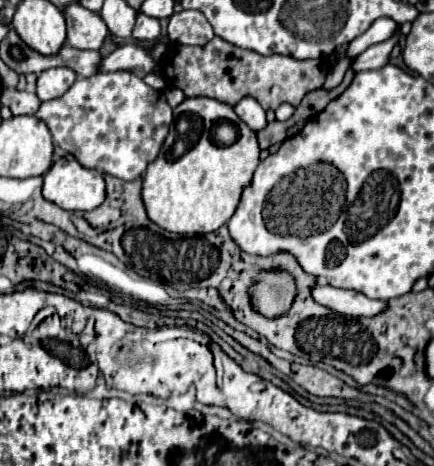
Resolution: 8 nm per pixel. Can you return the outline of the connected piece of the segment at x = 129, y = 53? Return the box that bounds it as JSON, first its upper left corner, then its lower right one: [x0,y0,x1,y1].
[102,44,156,78]

